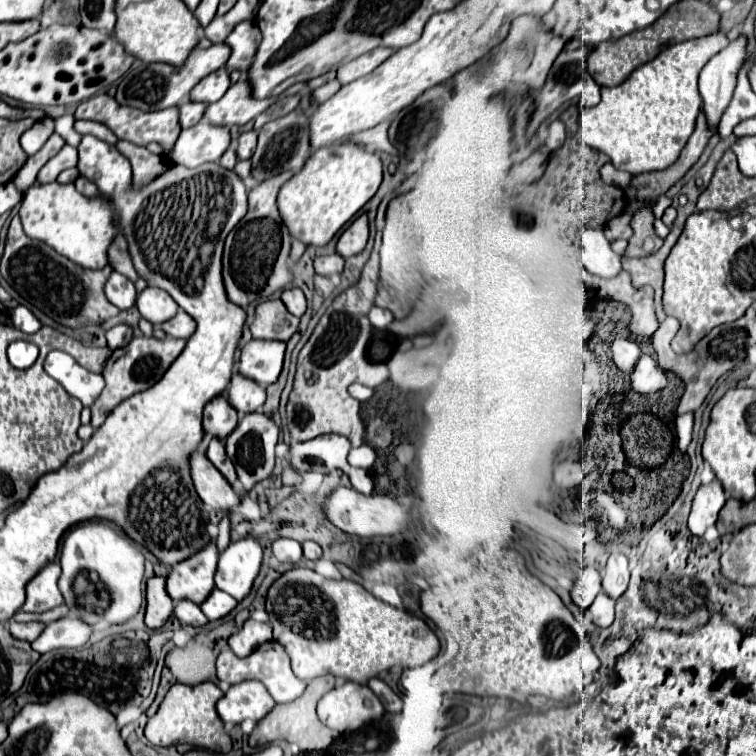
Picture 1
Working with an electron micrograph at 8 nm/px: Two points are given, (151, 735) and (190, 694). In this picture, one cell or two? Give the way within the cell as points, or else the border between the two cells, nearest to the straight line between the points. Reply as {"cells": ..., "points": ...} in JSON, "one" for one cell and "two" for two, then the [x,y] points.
{"cells":"one","points":[[173,716]]}

